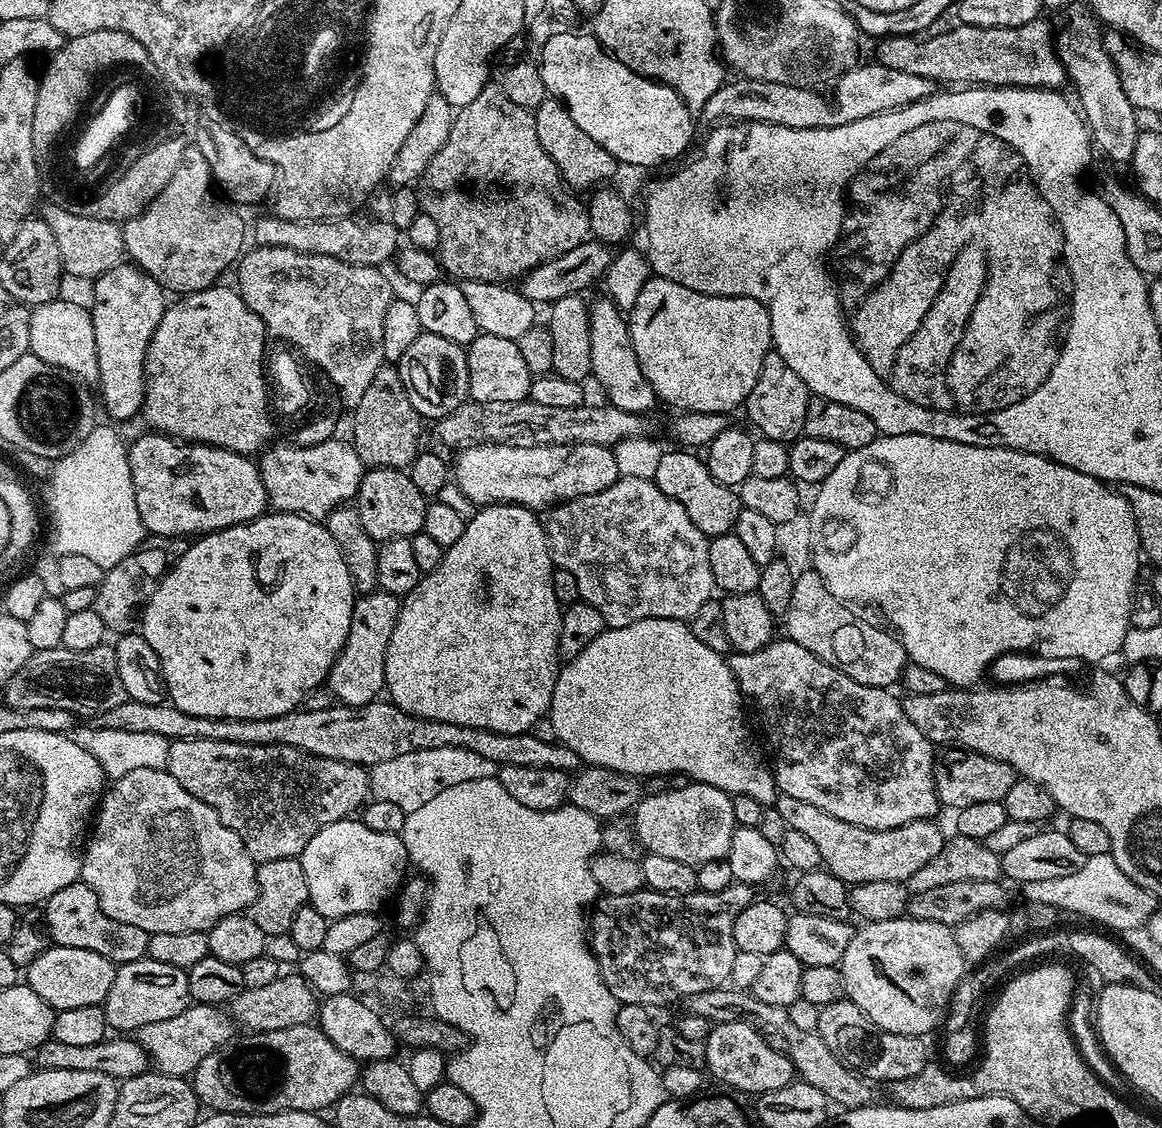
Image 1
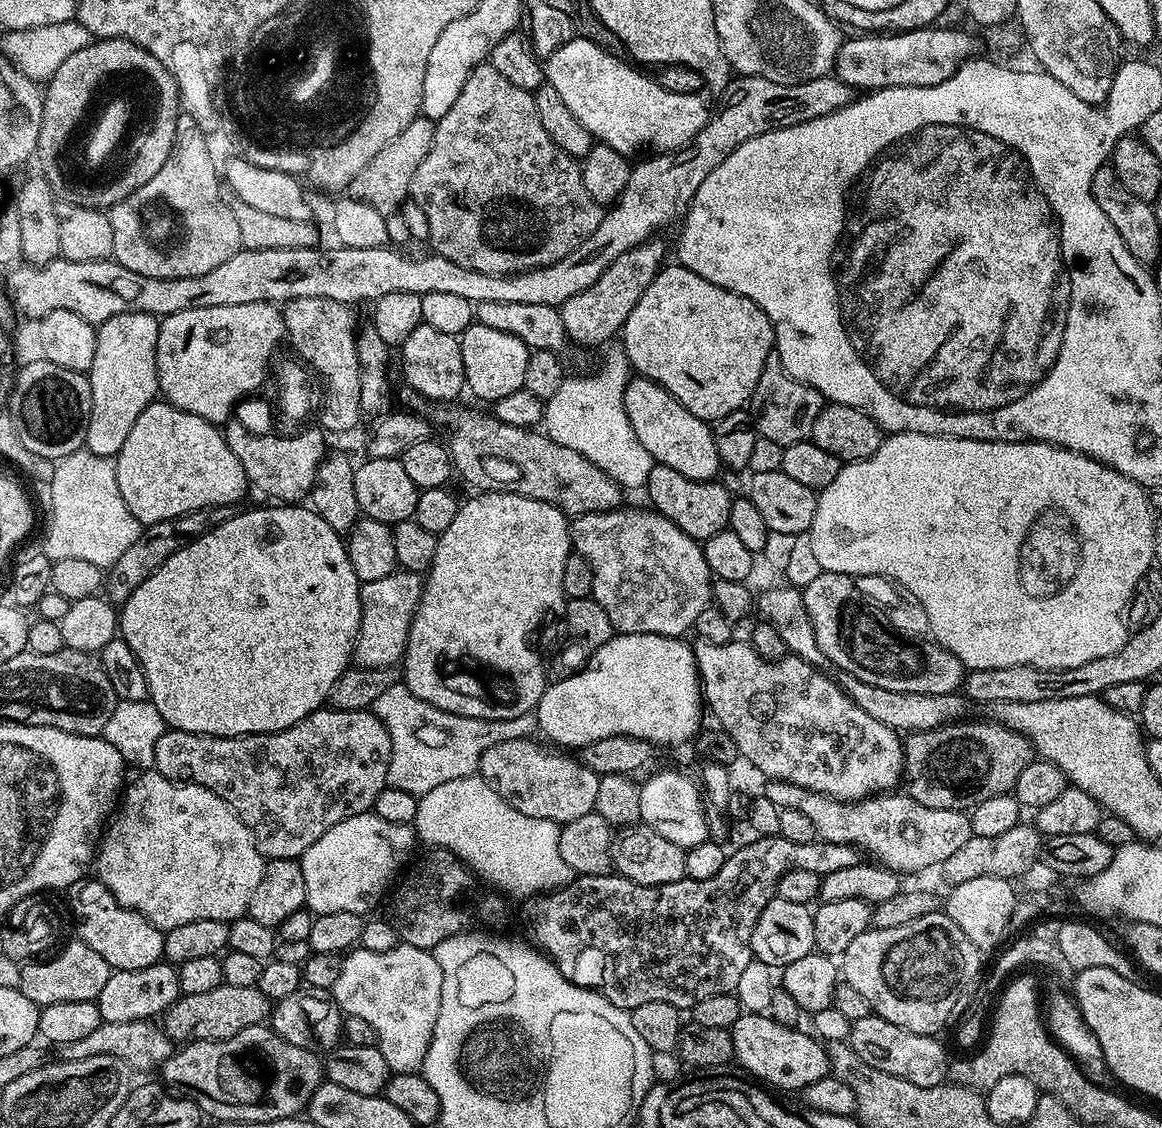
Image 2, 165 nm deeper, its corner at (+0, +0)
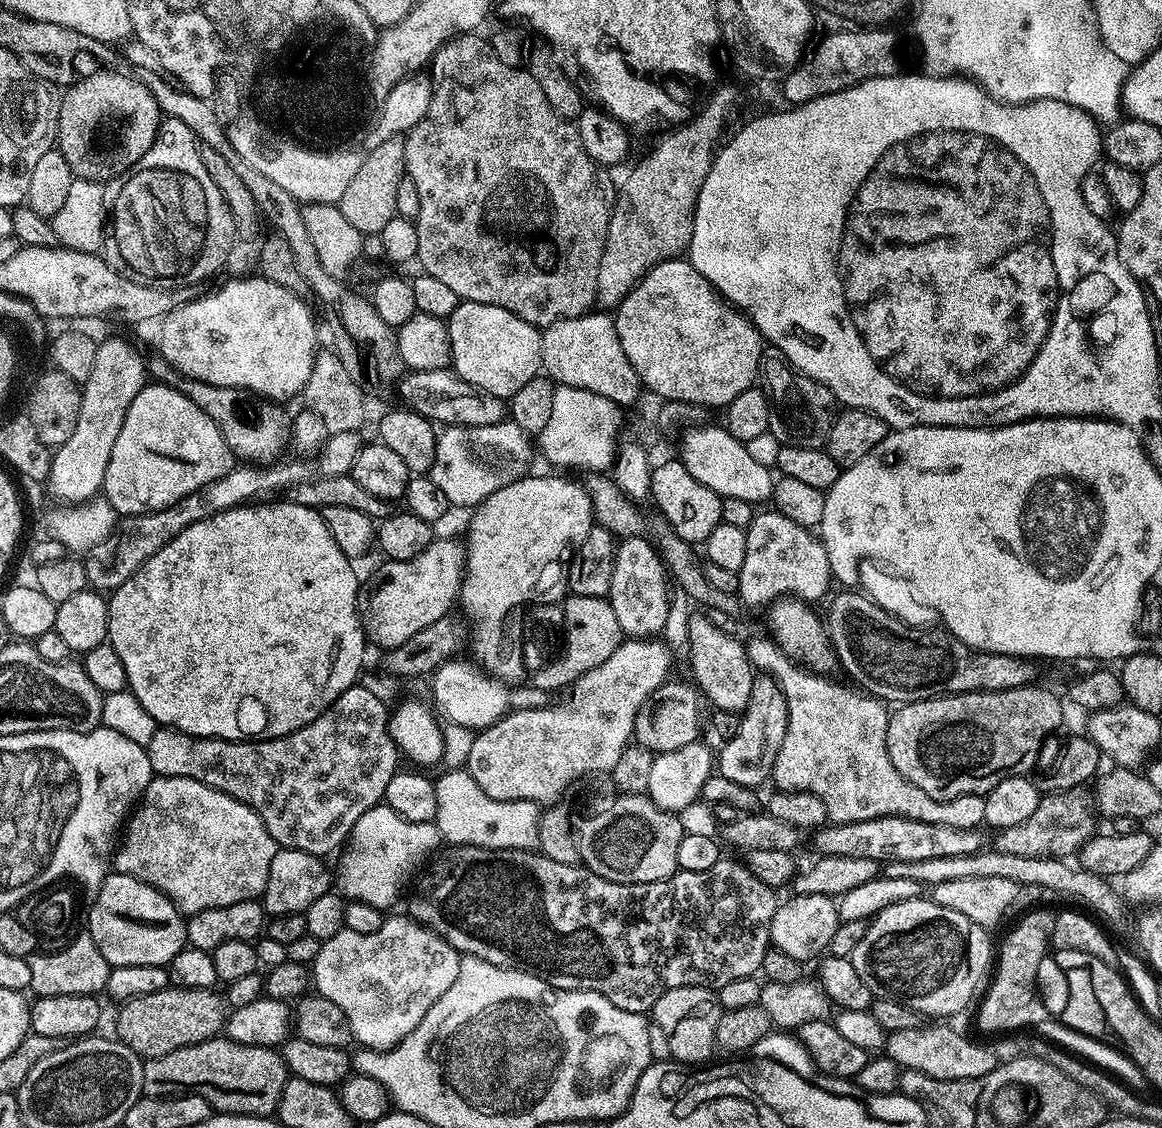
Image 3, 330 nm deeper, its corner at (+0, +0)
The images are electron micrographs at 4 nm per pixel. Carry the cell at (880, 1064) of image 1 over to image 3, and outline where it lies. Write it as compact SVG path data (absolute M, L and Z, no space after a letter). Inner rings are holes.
M921 1026L910 1030L889 1032L886 1036L886 1055L899 1064L901 1069L909 1068L939 1080L961 1080L982 1078L990 1074L998 1063L998 1057L984 1044L955 1032L952 1028L927 1028Z

